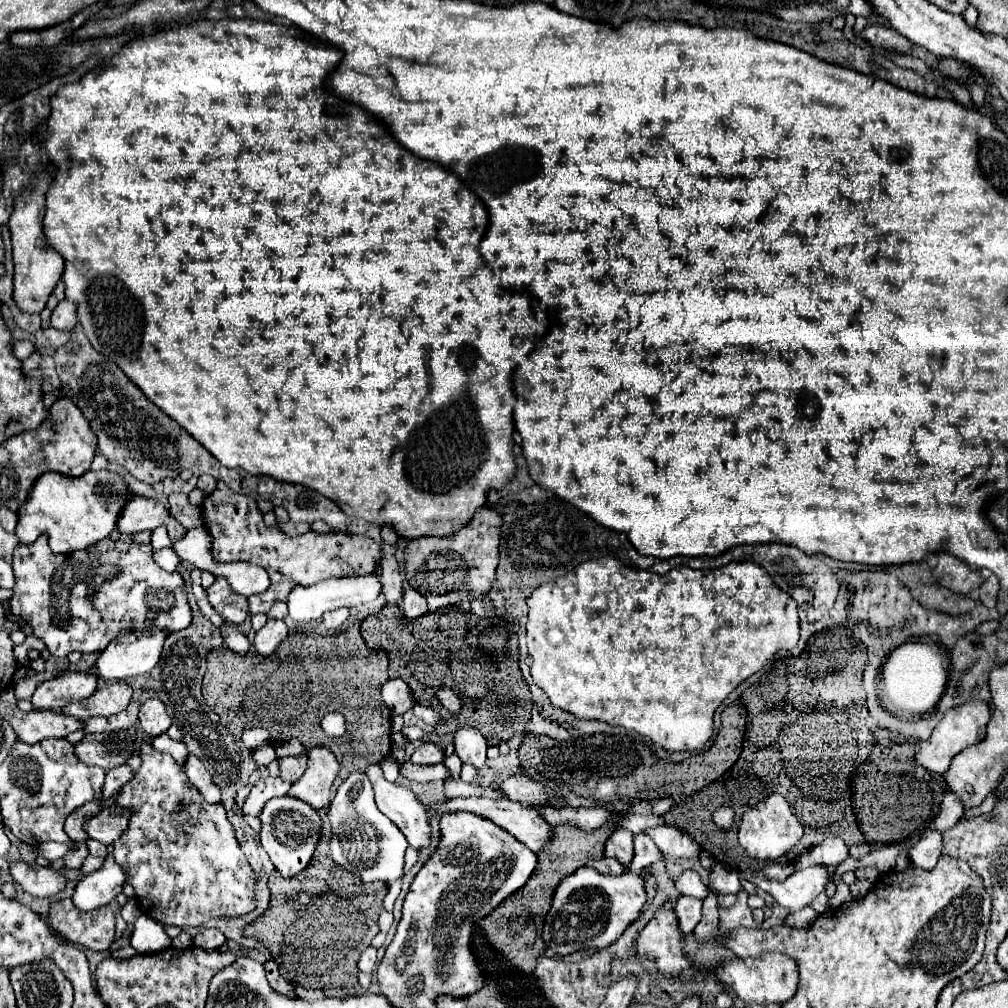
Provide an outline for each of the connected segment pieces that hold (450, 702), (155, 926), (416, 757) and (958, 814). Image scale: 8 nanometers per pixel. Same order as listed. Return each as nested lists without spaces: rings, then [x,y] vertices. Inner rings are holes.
[[[442,687],[442,689],[438,691],[438,699],[440,699],[440,705],[442,705],[446,711],[450,711],[452,715],[456,715],[456,713],[462,709],[462,705],[464,705],[464,701],[462,701],[454,691],[448,691],[448,687]]]
[[[140,915],[134,923],[130,945],[142,955],[150,955],[150,953],[158,953],[158,951],[168,949],[170,937],[164,933],[162,923],[156,923],[148,915]]]
[[[424,741],[414,755],[410,757],[412,763],[416,765],[434,765],[434,763],[442,763],[444,761],[444,749],[438,743],[432,741]]]
[[[948,791],[946,797],[944,797],[944,801],[942,801],[942,805],[940,805],[940,813],[938,813],[936,821],[934,821],[934,829],[942,833],[948,827],[952,827],[954,823],[958,823],[962,819],[962,815],[964,815],[962,801],[958,799],[958,795],[954,795],[952,791]]]

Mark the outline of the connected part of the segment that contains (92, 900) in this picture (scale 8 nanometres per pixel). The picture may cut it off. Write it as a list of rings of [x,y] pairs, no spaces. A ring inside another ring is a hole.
[[[108,853],[104,859],[104,865],[98,871],[78,881],[72,901],[80,911],[92,911],[116,899],[122,893],[122,887],[126,885],[126,881],[128,881],[126,871],[116,863],[114,855]]]

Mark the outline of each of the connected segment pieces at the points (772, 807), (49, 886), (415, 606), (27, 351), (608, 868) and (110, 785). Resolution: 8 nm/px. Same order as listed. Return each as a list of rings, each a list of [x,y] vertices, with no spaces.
[[[772,793],[766,801],[760,801],[756,807],[746,811],[738,829],[738,840],[746,853],[755,859],[774,861],[788,853],[804,835],[804,827],[792,813],[786,799],[778,793]]]
[[[18,861],[10,867],[12,879],[34,897],[54,897],[66,887],[66,875],[54,867],[42,867],[38,863]]]
[[[408,589],[404,593],[404,605],[402,605],[402,611],[408,619],[416,619],[420,615],[424,615],[428,611],[428,605],[426,605],[426,597],[422,593],[418,593],[416,589]]]
[[[16,341],[14,343],[14,355],[22,361],[28,359],[32,355],[32,351],[34,351],[34,345],[30,341]]]
[[[604,857],[604,859],[600,859],[600,861],[592,861],[592,863],[588,863],[588,865],[594,867],[596,871],[600,871],[602,875],[620,875],[620,873],[626,871],[626,867],[624,867],[620,861],[608,859],[608,857]]]
[[[120,765],[116,769],[110,769],[106,773],[106,783],[104,783],[104,797],[112,797],[120,787],[124,787],[132,779],[134,771],[128,765]]]

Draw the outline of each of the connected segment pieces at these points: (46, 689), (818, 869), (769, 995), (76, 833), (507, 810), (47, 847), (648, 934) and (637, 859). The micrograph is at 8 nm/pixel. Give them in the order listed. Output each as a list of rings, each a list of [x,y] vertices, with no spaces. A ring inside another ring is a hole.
[[[78,673],[78,677],[56,677],[52,681],[42,683],[36,689],[32,703],[36,709],[60,711],[72,701],[90,697],[96,691],[96,685],[98,685],[96,675]]]
[[[814,865],[796,871],[782,883],[768,879],[758,871],[742,871],[740,877],[770,893],[786,911],[800,911],[802,907],[812,903],[828,883],[834,881],[834,873],[830,873],[826,865]]]
[[[764,953],[760,957],[748,957],[748,959],[732,959],[724,961],[718,969],[716,975],[718,979],[730,987],[744,1003],[784,1003],[794,997],[798,989],[798,961],[784,953]]]
[[[102,799],[84,803],[76,811],[72,811],[72,815],[68,815],[68,819],[66,819],[66,833],[68,833],[68,837],[72,837],[76,843],[84,843],[88,839],[88,835],[84,831],[84,823],[90,817],[94,817],[96,813],[100,813],[100,811],[102,811]]]
[[[458,797],[458,799],[448,799],[440,805],[436,805],[434,809],[430,809],[430,813],[452,813],[452,811],[470,811],[470,813],[476,813],[476,815],[484,815],[488,817],[490,821],[494,821],[496,825],[504,827],[508,833],[512,833],[518,841],[522,841],[530,851],[538,853],[546,843],[552,841],[552,835],[554,835],[554,829],[548,821],[544,821],[544,817],[534,809],[534,807],[524,807],[520,803],[514,803],[510,799],[488,799],[488,797]]]
[[[44,843],[44,845],[38,847],[38,853],[40,853],[42,857],[46,857],[48,861],[58,861],[58,859],[64,857],[68,851],[70,851],[70,847],[60,845],[60,843]]]
[[[664,905],[638,937],[642,959],[654,959],[658,969],[666,975],[684,975],[684,979],[690,979],[690,961],[682,955],[680,943],[680,925],[670,905]]]
[[[640,833],[634,837],[634,851],[636,851],[636,855],[634,855],[632,867],[628,867],[628,871],[632,871],[632,873],[640,873],[644,867],[662,859],[662,851],[646,833]]]

